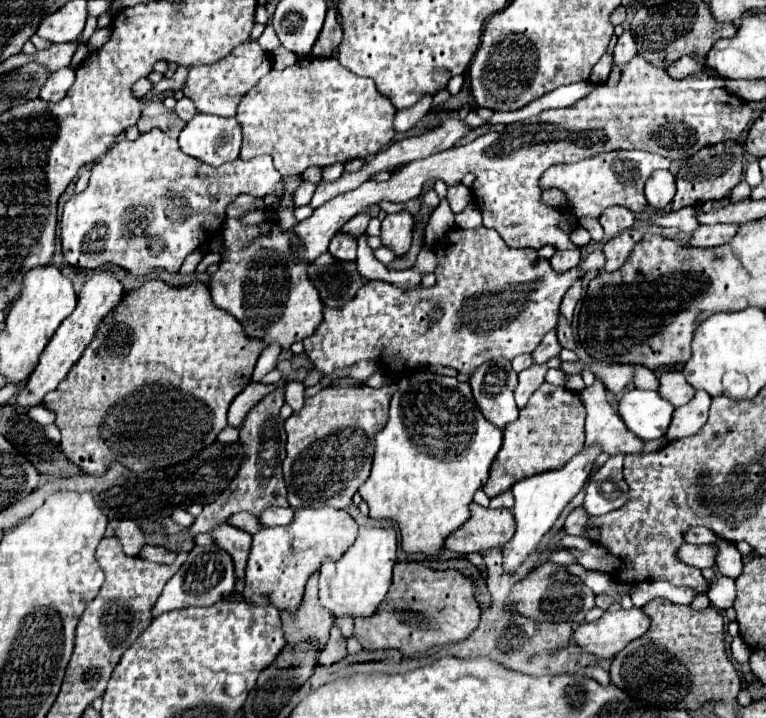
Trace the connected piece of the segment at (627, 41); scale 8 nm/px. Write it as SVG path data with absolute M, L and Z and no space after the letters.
M625 30L625 32L619 36L617 44L615 44L615 58L613 58L613 64L617 64L617 66L623 70L625 64L627 64L635 54L637 54L637 50L635 50L633 36L631 36L629 30Z

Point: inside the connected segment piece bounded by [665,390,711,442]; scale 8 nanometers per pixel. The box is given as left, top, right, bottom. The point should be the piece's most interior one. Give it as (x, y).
(687, 420)

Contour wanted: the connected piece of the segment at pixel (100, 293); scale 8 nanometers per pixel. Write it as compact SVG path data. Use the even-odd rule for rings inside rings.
M111 268L105 270L95 270L93 276L87 278L87 282L81 288L81 294L77 296L77 308L71 312L71 316L67 316L61 326L57 328L57 332L53 334L51 342L47 344L47 348L43 350L37 368L33 370L33 374L29 376L29 382L25 384L25 388L19 392L17 402L21 406L35 406L41 404L43 396L51 390L55 390L59 386L59 382L67 376L67 372L71 370L71 366L81 358L85 346L93 340L95 328L99 326L99 322L105 318L105 314L109 314L109 310L113 306L117 306L117 302L121 302L123 298L123 282L115 276L115 272Z

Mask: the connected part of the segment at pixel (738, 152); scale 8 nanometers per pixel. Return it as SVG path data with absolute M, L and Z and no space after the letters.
M725 140L713 146L705 146L693 158L687 158L675 174L677 194L673 198L673 210L681 210L685 206L699 206L707 200L719 200L729 196L735 184L743 178L743 158L745 148L737 140Z

